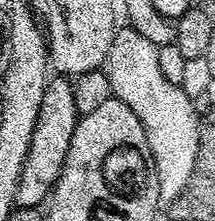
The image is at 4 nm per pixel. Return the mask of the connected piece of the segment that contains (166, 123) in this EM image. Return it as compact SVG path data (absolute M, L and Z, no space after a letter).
M123 25L115 32L115 40L107 54L105 70L109 77L111 94L114 98L125 101L133 113L137 113L137 121L145 129L145 137L149 141L149 149L153 161L157 165L157 181L159 182L160 204L169 205L181 197L185 185L189 185L189 177L193 177L193 165L197 160L197 113L196 104L184 93L180 84L170 79L163 72L163 63L159 60L160 48L153 45L153 41L145 41L141 33L137 33L130 25Z

